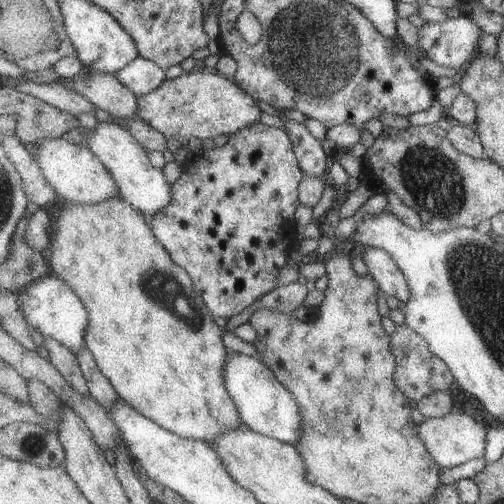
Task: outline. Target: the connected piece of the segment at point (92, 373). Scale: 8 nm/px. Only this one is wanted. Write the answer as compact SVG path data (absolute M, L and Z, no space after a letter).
M83 346L81 352L77 352L77 358L84 372L85 378L89 384L89 392L95 400L103 405L103 408L111 410L113 404L120 399L117 390L111 381L103 374L103 371L97 366L97 360L93 356L93 352Z

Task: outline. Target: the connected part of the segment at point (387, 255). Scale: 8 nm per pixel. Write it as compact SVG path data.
M366 247L363 260L369 267L371 278L379 284L387 297L397 297L404 303L410 299L411 291L407 277L390 252L380 248Z

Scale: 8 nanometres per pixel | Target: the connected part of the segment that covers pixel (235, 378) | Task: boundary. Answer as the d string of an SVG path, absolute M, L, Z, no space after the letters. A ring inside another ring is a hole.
M231 352L226 364L226 385L238 405L244 424L259 434L283 440L297 447L302 435L302 408L295 396L263 360L260 362L257 358Z

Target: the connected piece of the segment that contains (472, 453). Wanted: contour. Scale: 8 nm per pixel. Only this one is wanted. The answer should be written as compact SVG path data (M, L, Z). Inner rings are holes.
M451 413L441 418L427 418L419 426L419 438L427 444L431 456L434 456L442 468L453 468L475 458L486 458L488 426L483 426L469 414Z

